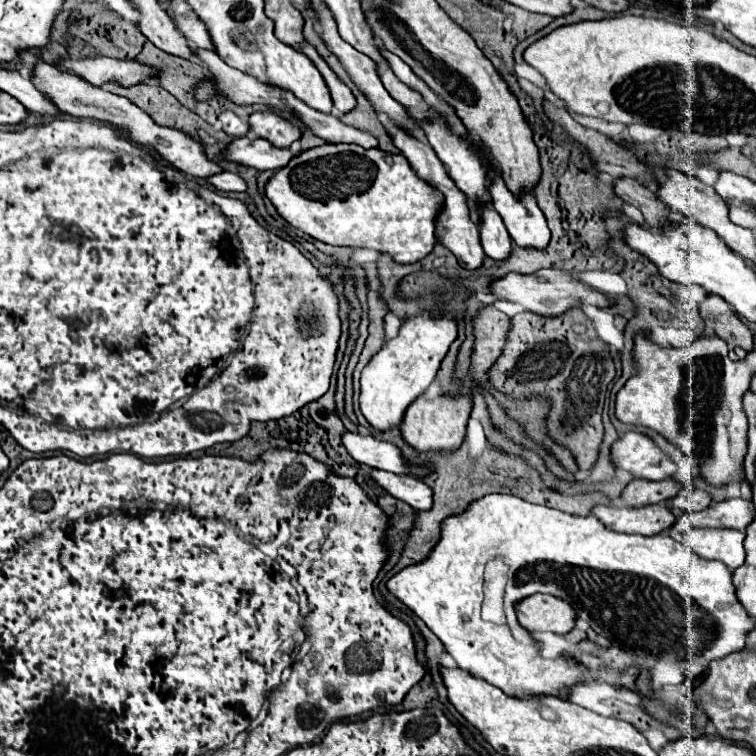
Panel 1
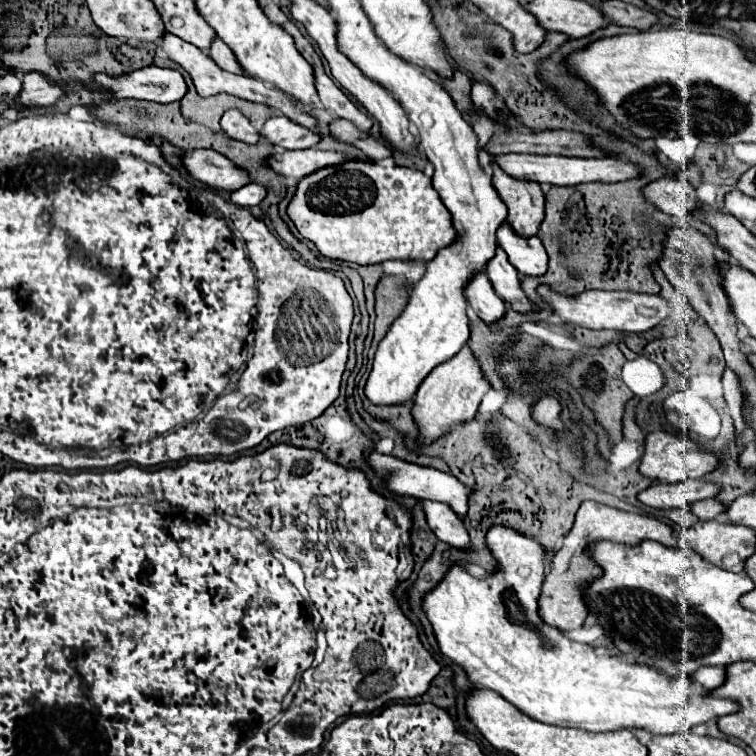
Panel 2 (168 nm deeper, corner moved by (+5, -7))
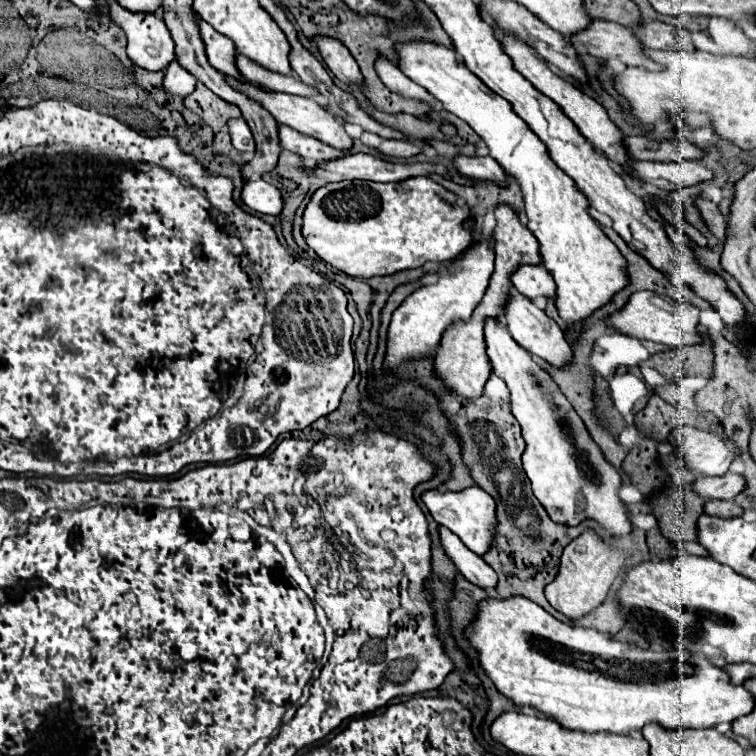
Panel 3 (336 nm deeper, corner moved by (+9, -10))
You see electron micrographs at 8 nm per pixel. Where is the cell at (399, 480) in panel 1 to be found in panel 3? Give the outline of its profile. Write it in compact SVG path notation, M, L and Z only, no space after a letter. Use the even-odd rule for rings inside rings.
M439 526L439 538L441 538L441 546L445 550L445 554L453 560L453 564L457 566L457 570L473 584L481 586L481 588L489 588L497 584L497 574L495 570L475 552L471 552L461 540L459 536L455 536L449 528L441 528Z

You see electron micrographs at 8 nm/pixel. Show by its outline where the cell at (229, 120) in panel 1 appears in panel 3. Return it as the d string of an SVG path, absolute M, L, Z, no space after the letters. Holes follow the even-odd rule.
M231 118L227 122L229 126L229 134L231 134L231 142L239 152L253 152L255 150L255 140L253 134L245 122L245 118Z

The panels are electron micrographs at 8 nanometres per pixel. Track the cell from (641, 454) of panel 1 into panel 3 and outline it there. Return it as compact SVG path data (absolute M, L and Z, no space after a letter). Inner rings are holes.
M691 426L675 428L673 434L677 438L677 450L693 474L723 476L729 470L735 454L719 436Z

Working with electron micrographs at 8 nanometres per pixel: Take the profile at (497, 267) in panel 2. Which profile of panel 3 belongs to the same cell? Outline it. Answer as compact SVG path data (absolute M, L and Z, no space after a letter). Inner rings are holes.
M511 288L511 300L507 300L507 308L503 308L503 318L505 318L505 324L511 332L511 336L515 338L515 342L519 342L533 356L539 356L553 366L561 366L571 360L571 348L563 336L563 330L559 328L559 324L551 316L547 316L541 308L537 308L531 300L521 296L515 288Z

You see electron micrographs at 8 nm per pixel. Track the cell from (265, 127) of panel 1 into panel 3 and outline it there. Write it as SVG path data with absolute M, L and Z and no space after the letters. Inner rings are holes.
M279 126L279 144L281 144L281 148L285 148L289 152L295 152L303 158L311 158L311 160L317 160L317 162L343 156L341 150L331 148L329 144L323 144L323 142L311 138L311 136L299 134L299 132L295 132L293 128L287 128L287 126Z

